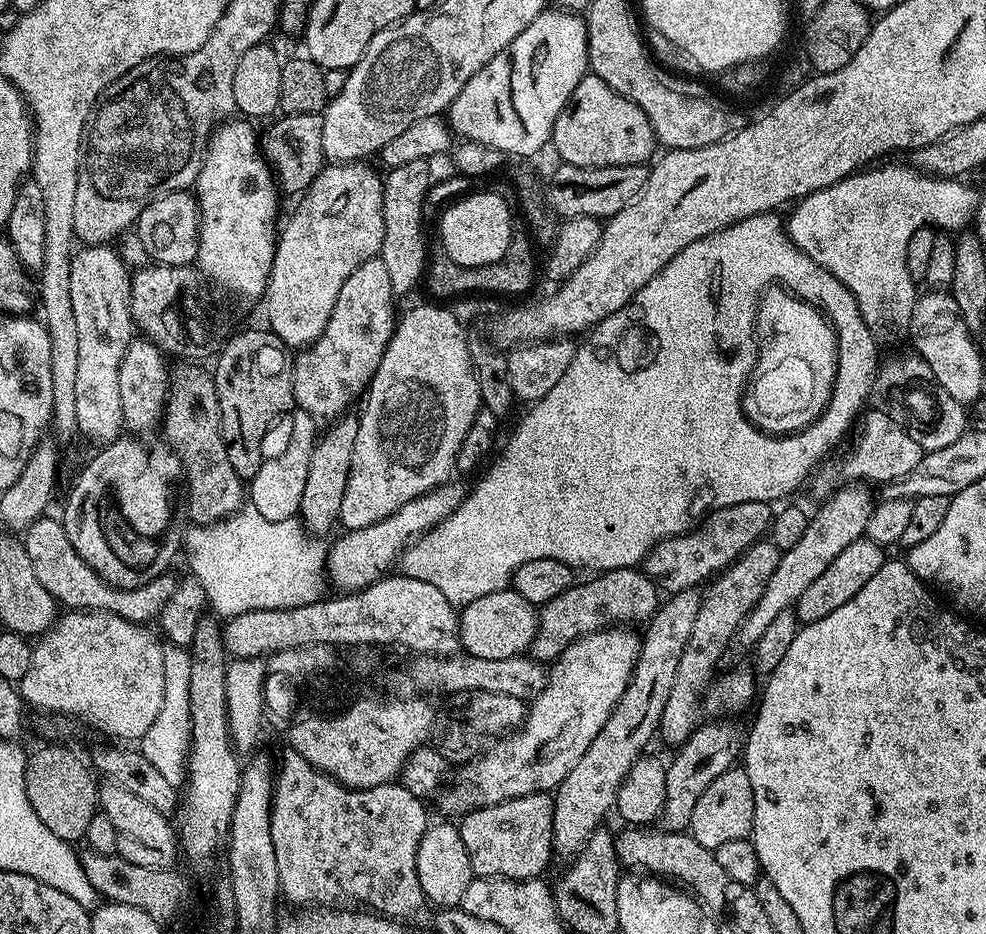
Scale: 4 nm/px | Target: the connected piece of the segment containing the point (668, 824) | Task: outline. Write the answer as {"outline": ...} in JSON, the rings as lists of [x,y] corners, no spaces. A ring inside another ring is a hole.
{"outline":[[[716,718],[711,722],[701,723],[692,731],[689,740],[679,745],[676,761],[666,768],[666,802],[660,812],[659,827],[665,832],[683,832],[690,829],[690,818],[694,814],[694,806],[698,798],[706,794],[706,786],[718,778],[718,774],[726,774],[741,759],[746,739],[745,729],[736,724],[723,724],[723,719]]]}

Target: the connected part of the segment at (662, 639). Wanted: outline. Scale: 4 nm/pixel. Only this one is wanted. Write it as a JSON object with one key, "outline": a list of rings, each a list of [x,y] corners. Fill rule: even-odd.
{"outline":[[[699,587],[687,588],[681,592],[671,593],[657,607],[651,620],[647,621],[642,632],[640,653],[632,671],[630,682],[618,702],[614,706],[612,717],[598,730],[598,738],[590,742],[590,750],[578,758],[578,766],[566,774],[564,781],[554,790],[554,822],[552,823],[552,850],[557,857],[571,858],[584,848],[584,843],[601,827],[607,812],[611,813],[616,807],[616,795],[626,778],[626,774],[634,766],[636,760],[645,755],[644,747],[651,742],[660,730],[662,710],[666,710],[666,702],[670,698],[670,690],[674,687],[674,674],[678,674],[678,662],[682,658],[682,650],[686,650],[686,642],[690,642],[690,630],[698,619],[698,610],[702,606],[704,596]]]}

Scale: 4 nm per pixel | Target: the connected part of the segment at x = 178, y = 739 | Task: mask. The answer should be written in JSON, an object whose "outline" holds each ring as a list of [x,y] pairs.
{"outline":[[[165,647],[162,654],[163,678],[172,678],[172,696],[162,696],[162,710],[158,710],[158,718],[146,730],[146,734],[138,741],[138,750],[153,766],[170,782],[170,786],[179,789],[186,780],[186,761],[188,745],[192,738],[190,722],[190,655],[183,647]]]}

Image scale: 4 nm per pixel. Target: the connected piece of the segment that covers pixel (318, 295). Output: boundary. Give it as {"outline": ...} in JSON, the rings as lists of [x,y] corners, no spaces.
{"outline":[[[329,163],[299,197],[300,205],[288,225],[279,229],[266,293],[266,324],[289,349],[303,350],[323,334],[338,294],[342,294],[342,286],[346,286],[346,278],[350,278],[362,262],[380,255],[384,237],[384,182],[381,173],[376,173],[368,164],[371,163]]]}

